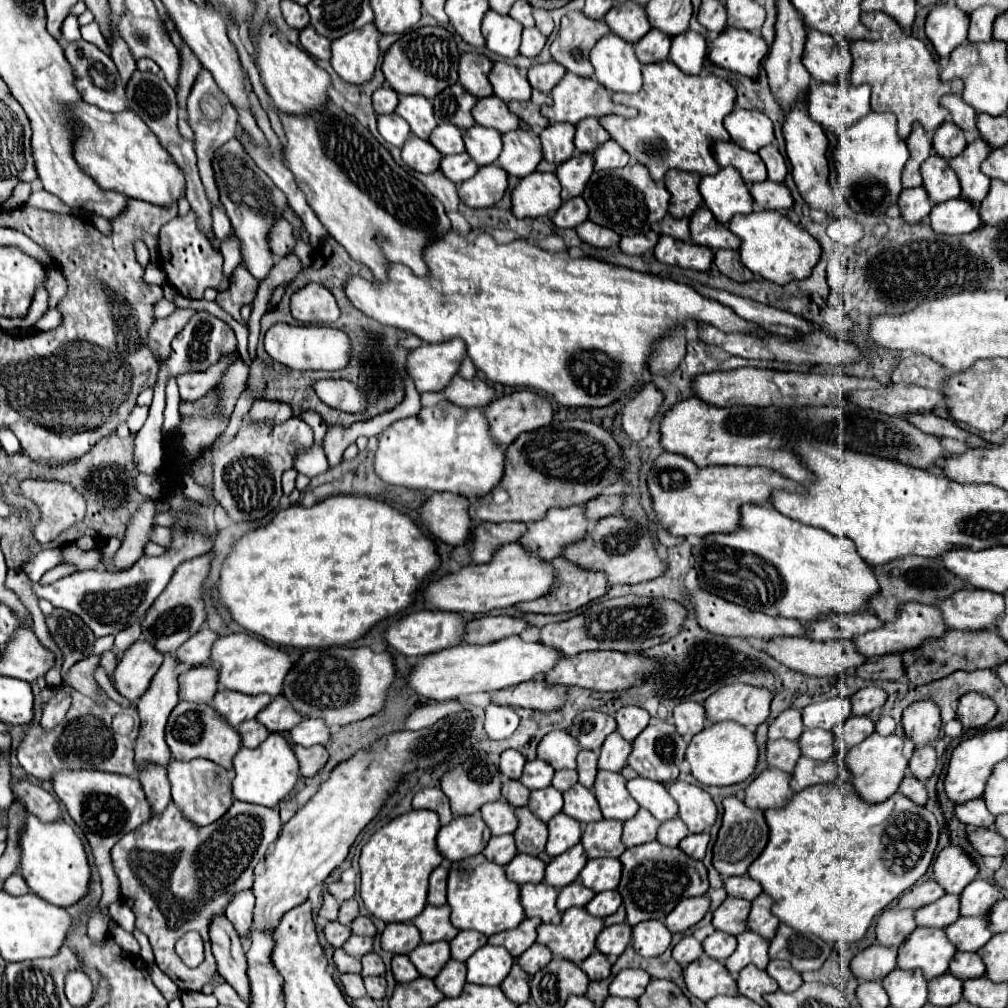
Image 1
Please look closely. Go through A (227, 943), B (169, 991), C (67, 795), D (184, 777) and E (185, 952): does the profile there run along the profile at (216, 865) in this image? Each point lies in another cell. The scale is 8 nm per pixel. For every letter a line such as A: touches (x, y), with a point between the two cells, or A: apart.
A: touches (210, 943)
B: touches (168, 976)
C: touches (113, 846)
D: touches (194, 822)
E: touches (179, 955)

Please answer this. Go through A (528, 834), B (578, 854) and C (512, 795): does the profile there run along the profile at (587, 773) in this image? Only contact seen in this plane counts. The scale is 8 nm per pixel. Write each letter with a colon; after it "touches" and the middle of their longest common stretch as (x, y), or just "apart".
A: apart
B: apart
C: apart

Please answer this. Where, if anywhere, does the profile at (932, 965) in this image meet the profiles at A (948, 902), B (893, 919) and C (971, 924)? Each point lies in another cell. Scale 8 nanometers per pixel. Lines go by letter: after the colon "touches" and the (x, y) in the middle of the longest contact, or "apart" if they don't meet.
A: touches (931, 926)
B: touches (907, 937)
C: touches (949, 941)

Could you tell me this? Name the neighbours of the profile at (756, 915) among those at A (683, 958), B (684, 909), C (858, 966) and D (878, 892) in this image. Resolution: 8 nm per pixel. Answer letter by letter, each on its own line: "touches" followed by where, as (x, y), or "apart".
A: apart
B: apart
C: apart
D: touches (771, 905)

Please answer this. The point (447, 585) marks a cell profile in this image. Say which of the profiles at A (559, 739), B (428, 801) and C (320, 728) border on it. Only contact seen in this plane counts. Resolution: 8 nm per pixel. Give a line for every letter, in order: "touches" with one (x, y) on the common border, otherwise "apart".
A: apart
B: apart
C: apart

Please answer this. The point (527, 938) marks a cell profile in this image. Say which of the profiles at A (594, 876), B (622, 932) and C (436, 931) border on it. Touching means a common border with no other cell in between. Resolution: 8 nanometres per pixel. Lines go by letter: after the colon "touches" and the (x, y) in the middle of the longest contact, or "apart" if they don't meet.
A: apart
B: apart
C: apart

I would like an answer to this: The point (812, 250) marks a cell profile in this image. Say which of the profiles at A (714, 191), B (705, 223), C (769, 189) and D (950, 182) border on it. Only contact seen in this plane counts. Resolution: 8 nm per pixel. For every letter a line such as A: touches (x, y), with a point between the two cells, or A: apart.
A: touches (738, 213)
B: touches (734, 234)
C: touches (773, 210)
D: apart

